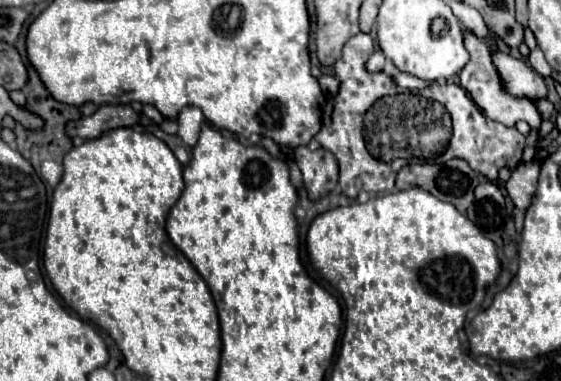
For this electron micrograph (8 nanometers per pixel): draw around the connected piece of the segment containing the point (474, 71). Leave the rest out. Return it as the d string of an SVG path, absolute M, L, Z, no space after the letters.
M467 32L465 34L465 48L469 50L471 54L471 60L467 62L467 66L461 70L461 86L469 92L469 96L473 98L473 102L483 110L483 114L489 118L489 120L495 120L495 122L501 122L505 126L515 126L515 122L519 120L525 120L531 128L539 128L541 126L541 114L535 106L533 100L529 98L517 98L513 94L509 94L505 88L503 88L503 82L497 74L497 68L493 66L493 58L491 58L491 46L485 44L481 38L477 38L475 34Z

